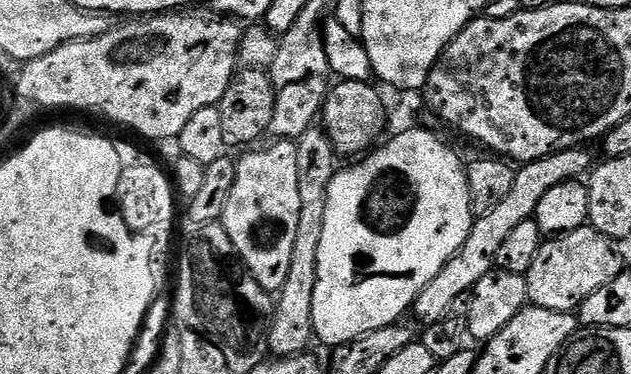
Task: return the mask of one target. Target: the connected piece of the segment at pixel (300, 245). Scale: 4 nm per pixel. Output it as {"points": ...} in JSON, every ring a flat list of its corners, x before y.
{"points":[[313,126,303,137,296,140,299,161,299,233,295,237,295,254,291,257,291,273,276,296,277,308,273,319,268,320,269,355,292,357,303,355,314,342,313,302,319,261,319,237,323,237,323,217,327,213,327,189,339,170,339,158,332,143,320,126]]}

